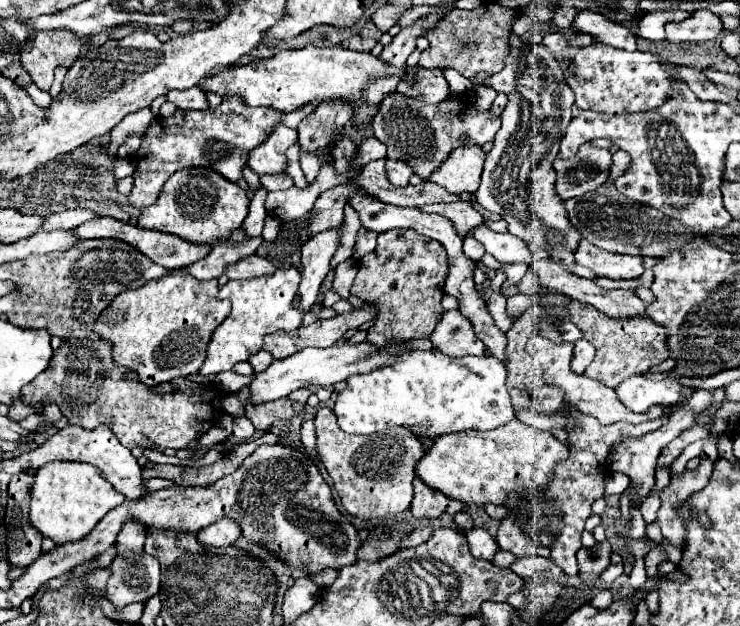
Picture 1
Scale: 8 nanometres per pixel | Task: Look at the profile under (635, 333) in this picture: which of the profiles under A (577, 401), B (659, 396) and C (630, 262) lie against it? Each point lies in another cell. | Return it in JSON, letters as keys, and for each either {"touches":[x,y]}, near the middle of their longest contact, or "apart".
{"A":{"touches":[599,381]},"B":{"touches":[627,378]},"C":"apart"}

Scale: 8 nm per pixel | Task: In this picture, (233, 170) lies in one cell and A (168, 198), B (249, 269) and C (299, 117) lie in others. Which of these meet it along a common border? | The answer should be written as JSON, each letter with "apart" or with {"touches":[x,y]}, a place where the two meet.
{"A":{"touches":[180,171]},"B":"apart","C":{"touches":[280,116]}}

